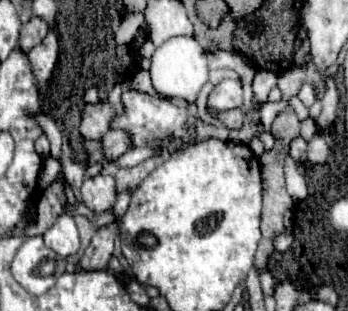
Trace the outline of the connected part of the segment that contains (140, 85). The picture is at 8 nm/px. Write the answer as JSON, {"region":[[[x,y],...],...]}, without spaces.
{"region":[[[140,71],[140,73],[136,73],[136,77],[132,79],[130,89],[134,89],[134,91],[142,91],[142,93],[148,93],[148,95],[158,97],[158,99],[164,99],[162,95],[158,95],[158,93],[154,91],[154,87],[152,87],[152,83],[150,83],[150,73],[148,73],[148,71]]]}

